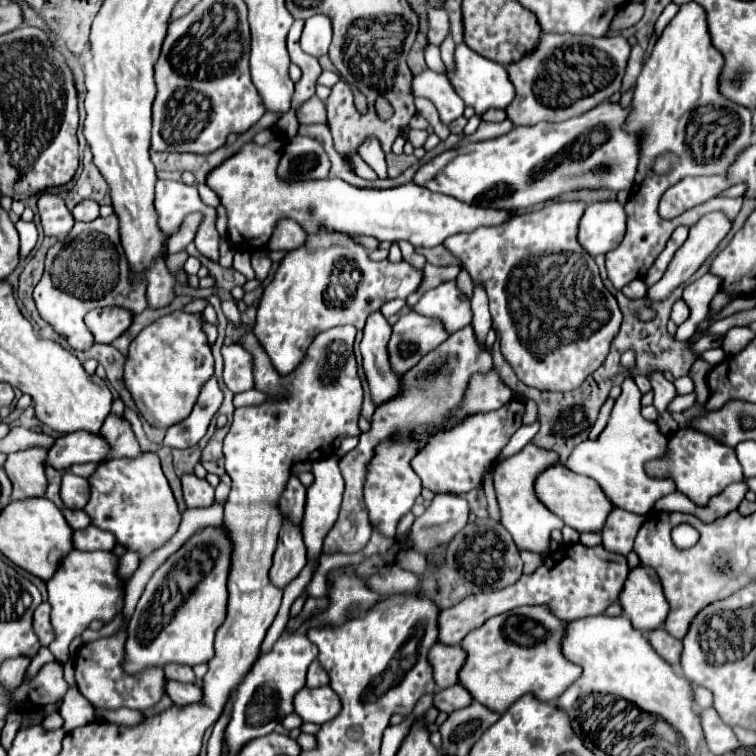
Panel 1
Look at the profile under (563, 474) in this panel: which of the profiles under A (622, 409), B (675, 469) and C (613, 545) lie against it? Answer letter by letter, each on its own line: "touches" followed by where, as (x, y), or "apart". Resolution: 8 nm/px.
A: touches (594, 481)
B: apart
C: touches (607, 519)

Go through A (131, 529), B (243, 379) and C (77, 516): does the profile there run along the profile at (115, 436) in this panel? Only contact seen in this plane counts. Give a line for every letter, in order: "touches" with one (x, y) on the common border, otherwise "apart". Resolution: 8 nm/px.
A: touches (124, 456)
B: apart
C: apart

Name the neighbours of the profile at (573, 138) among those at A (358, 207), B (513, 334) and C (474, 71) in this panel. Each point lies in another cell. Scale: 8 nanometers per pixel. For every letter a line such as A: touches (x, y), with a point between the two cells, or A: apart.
A: touches (461, 199)
B: touches (528, 209)
C: apart

